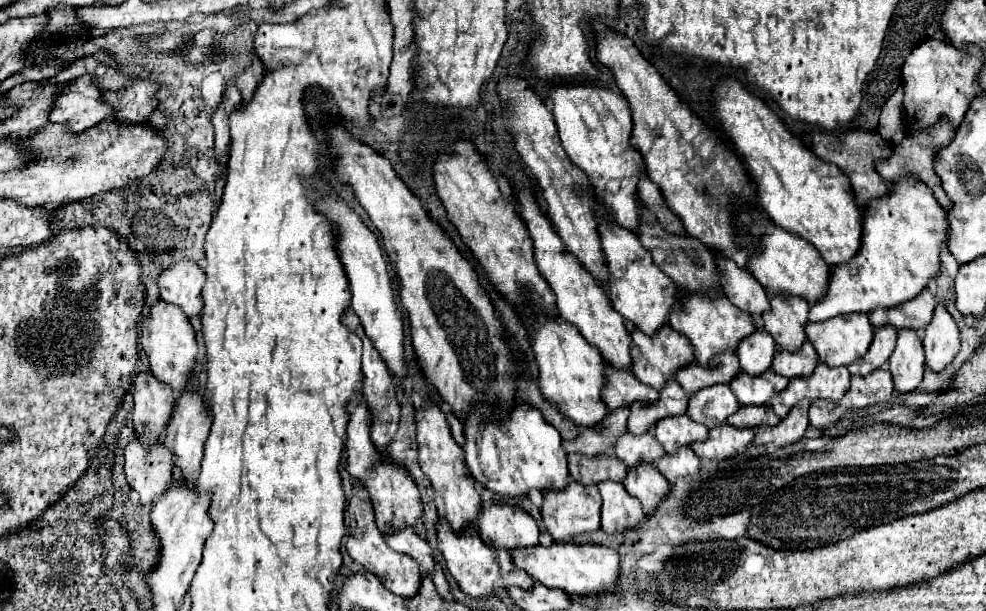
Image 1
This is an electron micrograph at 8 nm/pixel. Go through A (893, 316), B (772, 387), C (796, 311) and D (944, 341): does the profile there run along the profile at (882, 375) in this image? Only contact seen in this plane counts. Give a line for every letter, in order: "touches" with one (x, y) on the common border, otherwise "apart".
A: apart
B: apart
C: apart
D: apart

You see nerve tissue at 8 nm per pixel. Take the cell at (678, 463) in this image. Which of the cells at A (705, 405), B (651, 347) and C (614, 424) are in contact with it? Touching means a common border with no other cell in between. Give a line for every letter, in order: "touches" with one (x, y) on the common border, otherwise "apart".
A: apart
B: apart
C: apart

